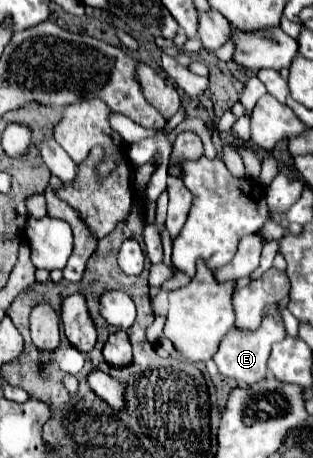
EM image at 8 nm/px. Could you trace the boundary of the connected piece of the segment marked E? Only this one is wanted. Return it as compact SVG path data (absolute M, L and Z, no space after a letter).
M265 315L259 329L255 331L245 331L245 329L235 329L235 327L229 329L227 335L219 343L217 353L213 355L213 361L217 363L221 375L231 377L237 383L251 385L255 381L261 381L261 377L267 377L267 359L269 359L271 345L281 341L285 335L287 335L285 323L273 319L271 315Z

